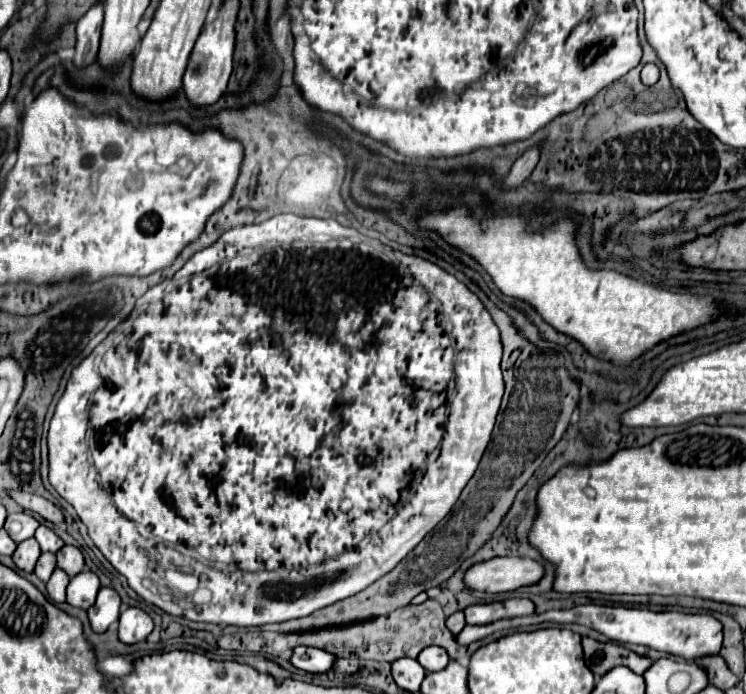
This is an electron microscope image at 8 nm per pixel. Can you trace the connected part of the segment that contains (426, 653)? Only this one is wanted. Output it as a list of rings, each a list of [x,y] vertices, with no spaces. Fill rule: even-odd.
[[[428,646],[418,654],[418,662],[426,672],[438,672],[448,664],[448,654],[442,646]]]

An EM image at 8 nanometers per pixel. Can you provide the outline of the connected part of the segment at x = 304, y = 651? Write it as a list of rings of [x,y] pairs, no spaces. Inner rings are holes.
[[[296,646],[290,656],[290,664],[304,672],[328,672],[334,664],[336,656],[328,654],[320,648],[308,648],[308,646]]]

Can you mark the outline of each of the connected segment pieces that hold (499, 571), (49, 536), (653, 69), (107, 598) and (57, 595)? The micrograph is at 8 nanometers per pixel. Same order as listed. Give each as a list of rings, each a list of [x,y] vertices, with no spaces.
[[[504,556],[472,566],[466,572],[464,580],[470,590],[498,594],[498,592],[512,592],[522,586],[538,584],[544,578],[544,574],[546,568],[532,558]]]
[[[40,526],[40,528],[36,530],[34,538],[38,540],[42,552],[58,552],[58,550],[64,546],[64,540],[62,540],[60,536],[56,536],[54,530],[48,528],[48,526]]]
[[[646,64],[646,66],[642,68],[642,82],[644,82],[646,86],[656,84],[658,78],[660,78],[660,70],[658,70],[656,64]]]
[[[100,588],[98,598],[92,608],[88,608],[88,618],[94,632],[106,632],[110,624],[118,620],[120,596],[112,588]]]
[[[56,568],[54,574],[52,574],[52,578],[50,578],[48,584],[46,584],[48,594],[50,594],[50,598],[52,598],[54,602],[64,602],[64,600],[66,600],[66,586],[68,586],[68,582],[70,582],[68,574],[64,574],[64,570]]]

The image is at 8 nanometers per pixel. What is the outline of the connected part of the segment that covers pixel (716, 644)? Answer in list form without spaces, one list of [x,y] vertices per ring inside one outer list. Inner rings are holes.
[[[586,603],[574,606],[570,610],[548,610],[544,614],[532,614],[532,616],[520,616],[520,618],[508,618],[508,620],[496,620],[492,624],[484,626],[464,626],[464,630],[456,636],[460,644],[472,644],[496,630],[504,628],[520,628],[540,622],[556,622],[556,624],[582,624],[588,628],[594,628],[608,636],[614,642],[622,644],[642,644],[652,650],[668,652],[674,656],[682,656],[686,660],[704,656],[704,654],[718,654],[722,646],[722,626],[714,616],[708,614],[682,614],[682,612],[650,612],[650,610],[636,610],[625,606],[598,605]]]

